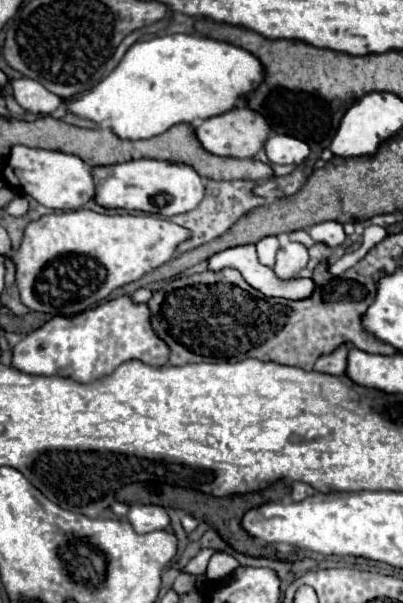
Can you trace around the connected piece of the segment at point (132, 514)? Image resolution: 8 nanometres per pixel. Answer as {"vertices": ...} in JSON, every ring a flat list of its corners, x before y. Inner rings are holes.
{"vertices":[[129,505,127,519,137,533,149,533,169,527,169,515,159,505]]}

